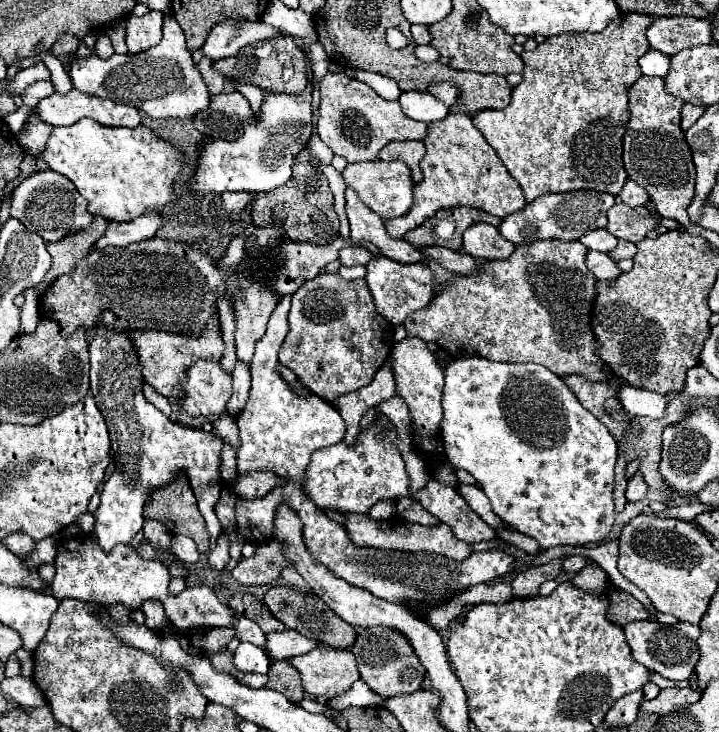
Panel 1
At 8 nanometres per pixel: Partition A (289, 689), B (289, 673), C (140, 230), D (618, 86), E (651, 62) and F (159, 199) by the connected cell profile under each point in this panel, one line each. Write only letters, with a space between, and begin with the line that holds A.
A B
C
D
E
F

